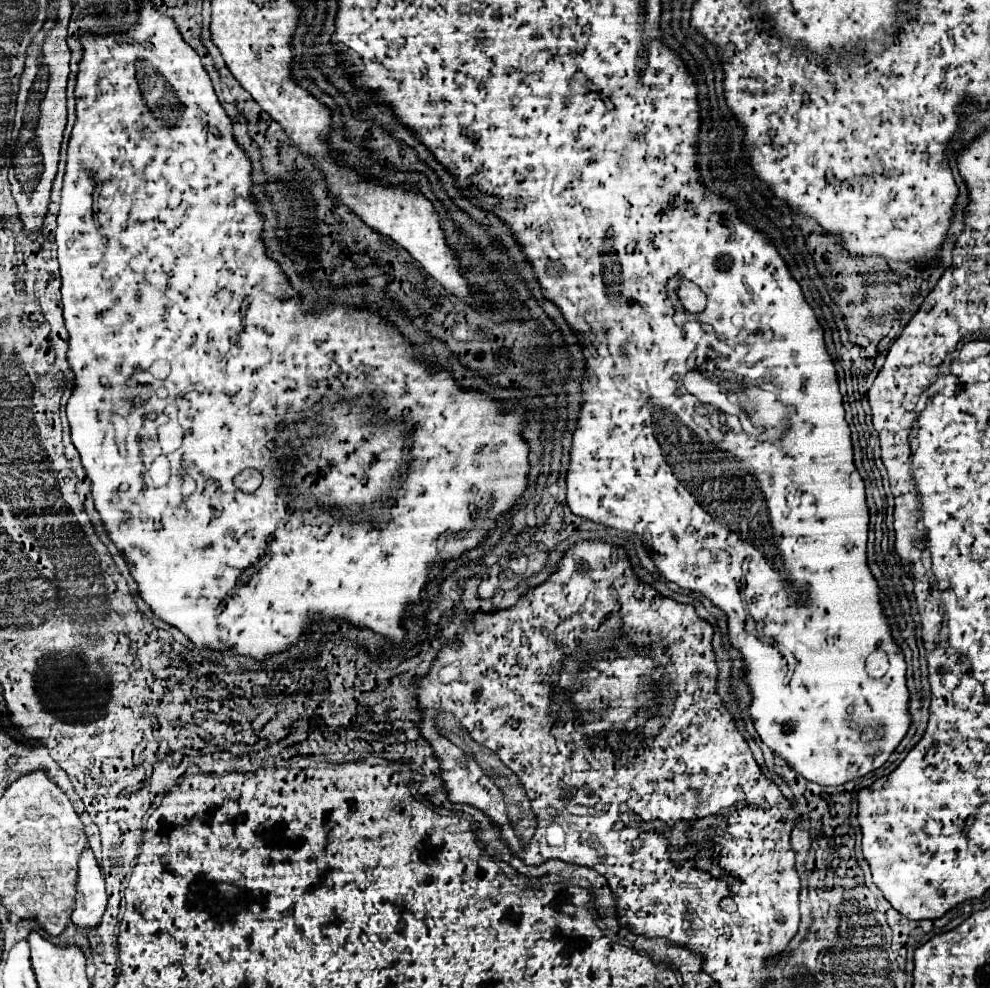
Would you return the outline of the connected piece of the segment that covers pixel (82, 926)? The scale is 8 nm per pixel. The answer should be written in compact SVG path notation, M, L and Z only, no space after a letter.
M84 849L84 857L80 857L80 873L76 889L78 893L72 921L80 931L96 929L106 911L106 891L104 891L104 875L100 873L92 849Z

